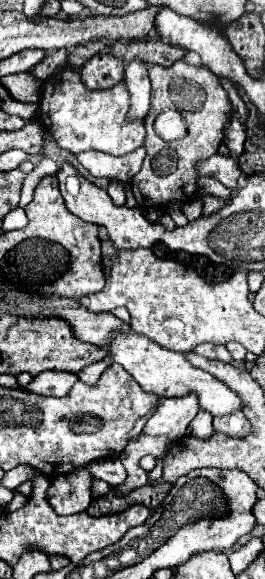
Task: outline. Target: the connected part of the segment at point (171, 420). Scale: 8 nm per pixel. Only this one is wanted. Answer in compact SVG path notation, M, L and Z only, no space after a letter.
M187 394L183 398L165 398L157 412L147 420L143 432L147 436L167 434L171 440L177 440L177 436L187 432L187 426L197 416L197 412L199 404L195 394Z

